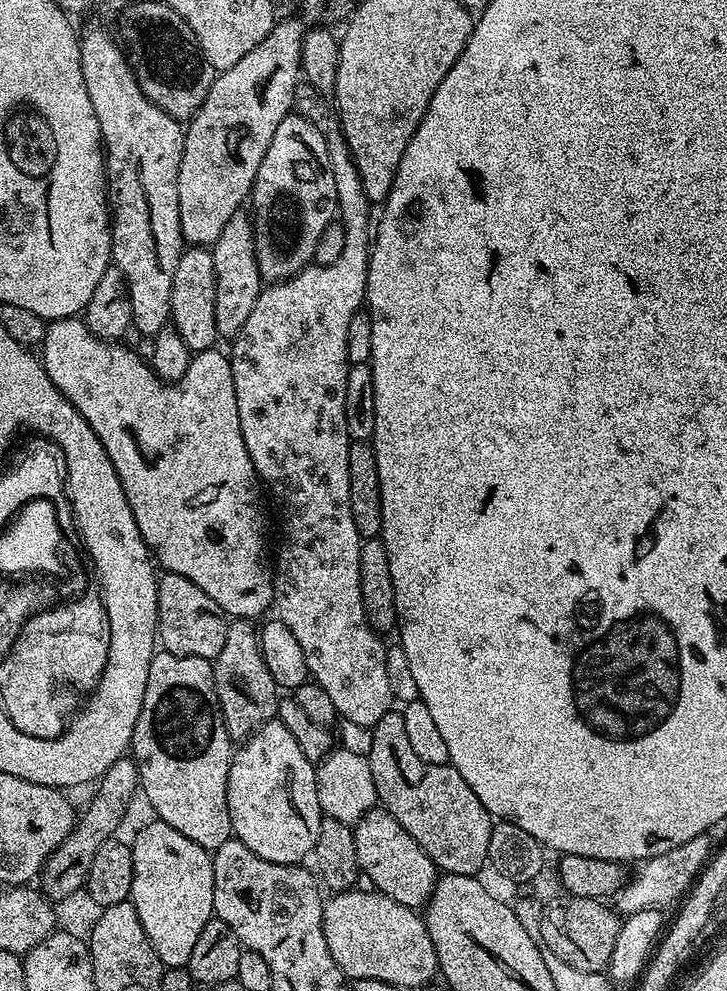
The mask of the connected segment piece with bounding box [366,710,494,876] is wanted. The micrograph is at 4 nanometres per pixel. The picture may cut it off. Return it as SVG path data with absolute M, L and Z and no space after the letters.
M390 710L370 730L372 745L366 751L370 774L374 774L376 799L426 850L441 873L450 876L476 876L488 864L487 851L494 818L478 802L478 794L466 786L466 778L447 762L431 764L416 753L408 724Z

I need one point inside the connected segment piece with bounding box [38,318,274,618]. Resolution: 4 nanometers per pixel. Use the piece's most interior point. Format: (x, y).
(177, 448)

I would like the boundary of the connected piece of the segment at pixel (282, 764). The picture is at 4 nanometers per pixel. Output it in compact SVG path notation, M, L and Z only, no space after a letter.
M273 718L253 732L242 746L232 753L232 765L228 775L228 809L235 839L241 840L258 858L275 864L299 865L316 850L322 813L316 789L316 769L313 761L302 754L302 746L294 742L294 734Z

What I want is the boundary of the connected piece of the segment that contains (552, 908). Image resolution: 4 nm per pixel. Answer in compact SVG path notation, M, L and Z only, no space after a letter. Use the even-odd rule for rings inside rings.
M567 894L561 897L561 900L548 900L544 904L541 934L546 946L576 970L603 973L610 962L610 954L614 954L614 942L618 942L621 917L603 899Z

